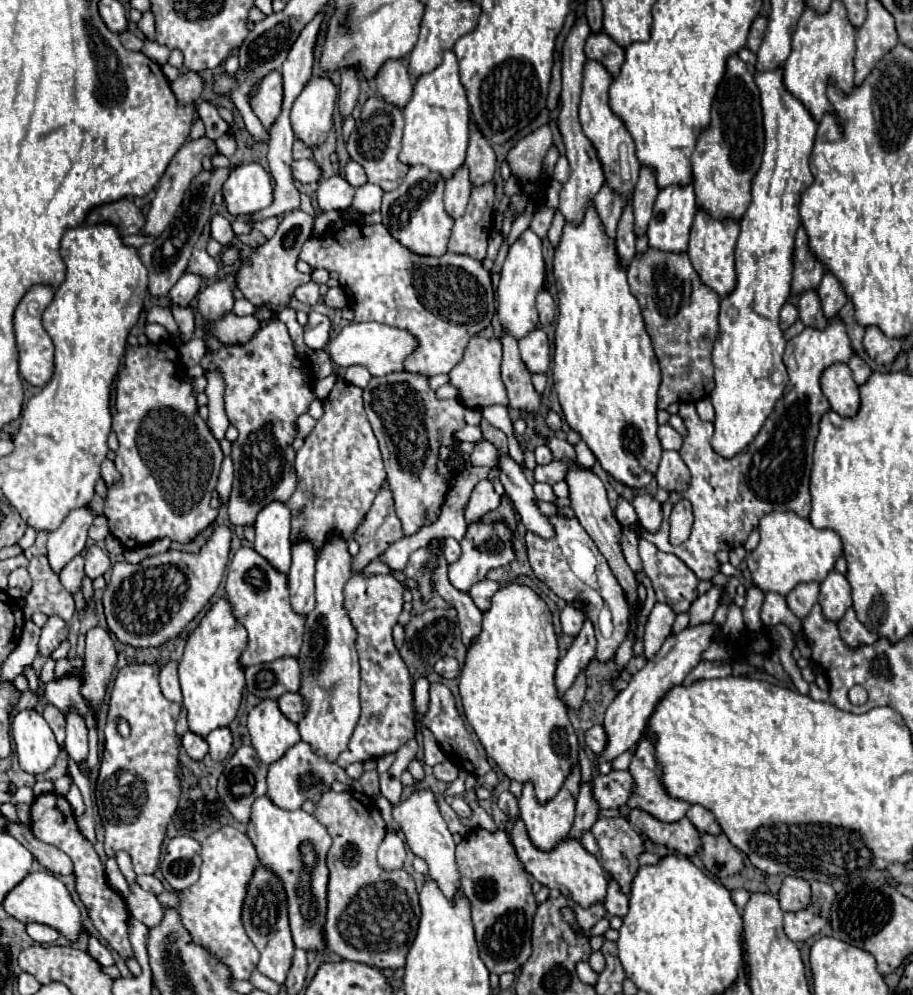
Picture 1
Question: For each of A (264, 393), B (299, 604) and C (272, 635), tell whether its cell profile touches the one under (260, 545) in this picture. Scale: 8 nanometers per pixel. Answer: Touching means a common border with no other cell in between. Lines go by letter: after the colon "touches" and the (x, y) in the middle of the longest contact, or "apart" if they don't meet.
A: touches (265, 505)
B: touches (290, 556)
C: touches (268, 560)

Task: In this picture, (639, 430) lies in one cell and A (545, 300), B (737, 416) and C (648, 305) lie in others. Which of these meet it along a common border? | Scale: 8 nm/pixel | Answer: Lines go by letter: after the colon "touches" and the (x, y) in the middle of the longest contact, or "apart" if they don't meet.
A: touches (556, 312)
B: apart
C: touches (647, 334)

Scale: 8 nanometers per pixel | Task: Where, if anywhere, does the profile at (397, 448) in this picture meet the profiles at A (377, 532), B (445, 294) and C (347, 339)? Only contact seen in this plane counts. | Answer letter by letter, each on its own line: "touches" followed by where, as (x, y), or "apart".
A: touches (395, 508)
B: touches (417, 371)
C: touches (387, 374)

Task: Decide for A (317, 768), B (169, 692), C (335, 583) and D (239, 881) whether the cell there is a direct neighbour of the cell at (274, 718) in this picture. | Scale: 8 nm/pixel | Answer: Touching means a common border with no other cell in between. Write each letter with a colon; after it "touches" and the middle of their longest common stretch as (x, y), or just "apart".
A: touches (284, 752)
B: apart
C: touches (298, 731)
D: apart

